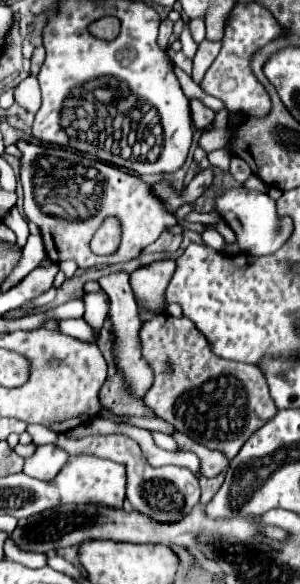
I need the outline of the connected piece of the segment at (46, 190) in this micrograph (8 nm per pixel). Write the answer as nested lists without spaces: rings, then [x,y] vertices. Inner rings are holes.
[[[22,139],[16,141],[16,147],[22,153],[20,181],[24,185],[24,213],[28,221],[40,227],[44,249],[52,263],[76,261],[80,269],[126,263],[136,259],[144,247],[154,243],[166,227],[176,225],[174,215],[168,213],[164,205],[150,193],[150,187],[140,177],[120,167],[86,157],[66,147],[34,145]],[[48,173],[52,175],[48,177]],[[56,179],[62,181],[60,189],[54,189]],[[48,207],[52,207],[54,215],[48,215]],[[110,215],[116,215],[124,225],[122,243],[116,253],[98,257],[90,251],[90,239],[102,221]]]

